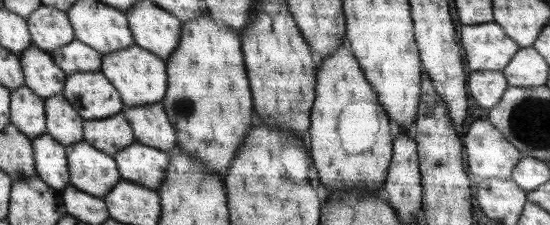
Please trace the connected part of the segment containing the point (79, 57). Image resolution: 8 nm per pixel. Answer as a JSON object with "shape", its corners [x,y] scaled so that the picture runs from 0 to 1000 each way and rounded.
{"shape":[[[140,173],[89,236],[96,276],[120,329],[182,311],[185,249]]]}

